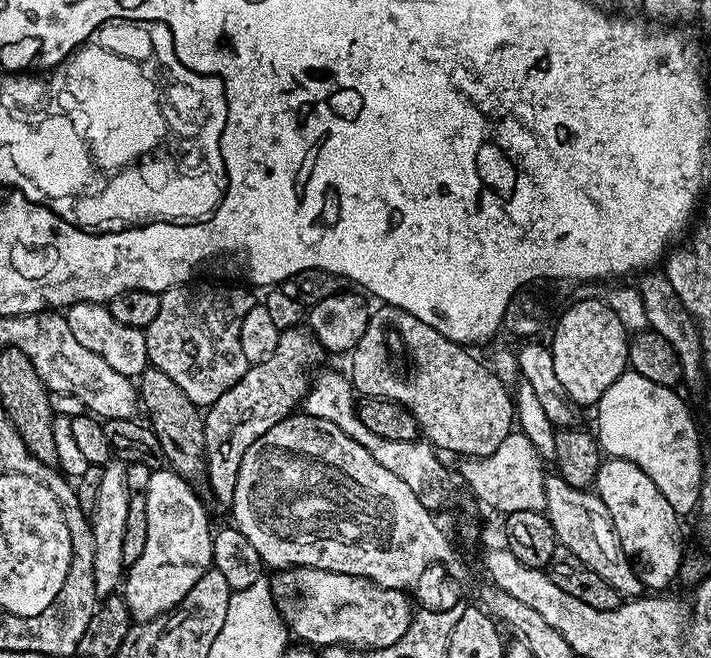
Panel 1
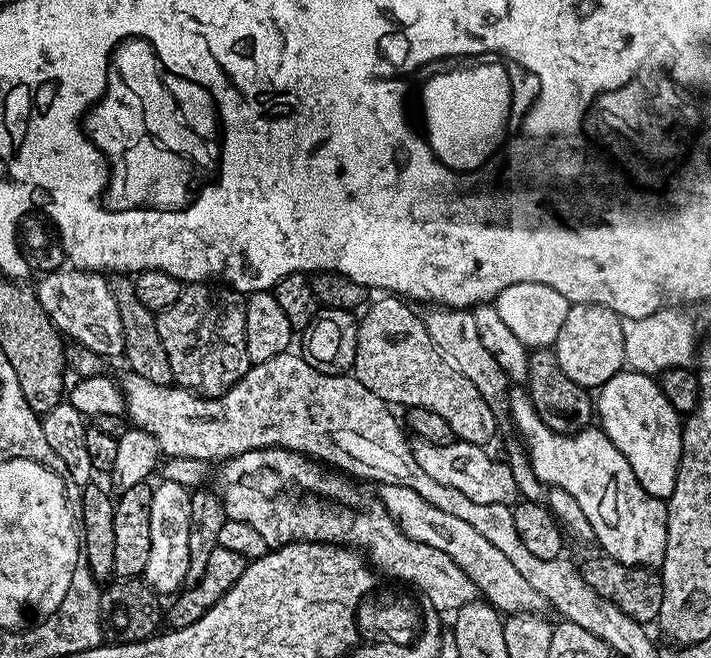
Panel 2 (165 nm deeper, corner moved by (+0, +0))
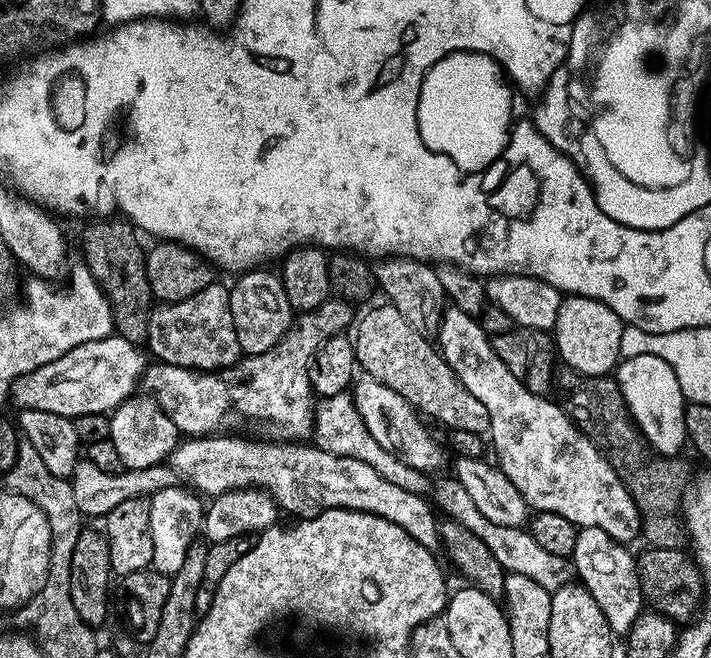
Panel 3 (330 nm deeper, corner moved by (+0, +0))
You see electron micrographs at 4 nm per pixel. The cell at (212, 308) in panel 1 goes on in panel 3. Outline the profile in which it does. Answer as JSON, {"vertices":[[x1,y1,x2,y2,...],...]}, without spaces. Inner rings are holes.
{"vertices":[[220,282,206,286,206,290,198,290,198,294,190,294,190,298,182,298,177,304,157,303,148,316,148,338,146,348,153,352,157,361,190,368,193,372,219,372,241,359,238,346,238,334,234,334,234,314,230,314,230,291,223,288]]}

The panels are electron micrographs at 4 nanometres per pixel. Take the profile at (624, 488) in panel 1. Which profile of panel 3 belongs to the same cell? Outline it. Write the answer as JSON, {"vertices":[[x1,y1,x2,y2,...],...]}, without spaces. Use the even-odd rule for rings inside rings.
{"vertices":[[451,306,445,307,438,333,438,351,464,383,466,390,470,390,470,394,474,394,474,398,478,398,478,402,486,406,490,414,490,448,491,451,492,448,496,451,495,463,521,491,529,509,562,514,562,518,570,518,570,522,580,528,606,530,606,534,610,534,610,538,620,544,631,545,632,539,641,535,638,506,612,469,607,456,598,447,597,441,591,436,585,436,555,399,534,395,526,390,526,386,522,386,522,382,518,382,518,378,514,378,514,374,510,374,510,370,506,370,502,358,494,354,488,335,484,333,477,317,462,314,462,310]]}

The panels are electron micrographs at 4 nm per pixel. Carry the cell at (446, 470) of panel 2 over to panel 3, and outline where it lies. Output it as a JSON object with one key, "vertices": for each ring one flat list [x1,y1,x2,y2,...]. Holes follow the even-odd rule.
{"vertices":[[363,379,355,381,350,395,356,406,356,413,362,418,366,430,370,430,370,438,374,438,374,442,395,454,406,466,416,468,419,472,435,473,435,468,440,468,444,464,444,452,436,445,435,438,424,429,425,421,412,407,407,396,390,390,390,386,377,380]]}

